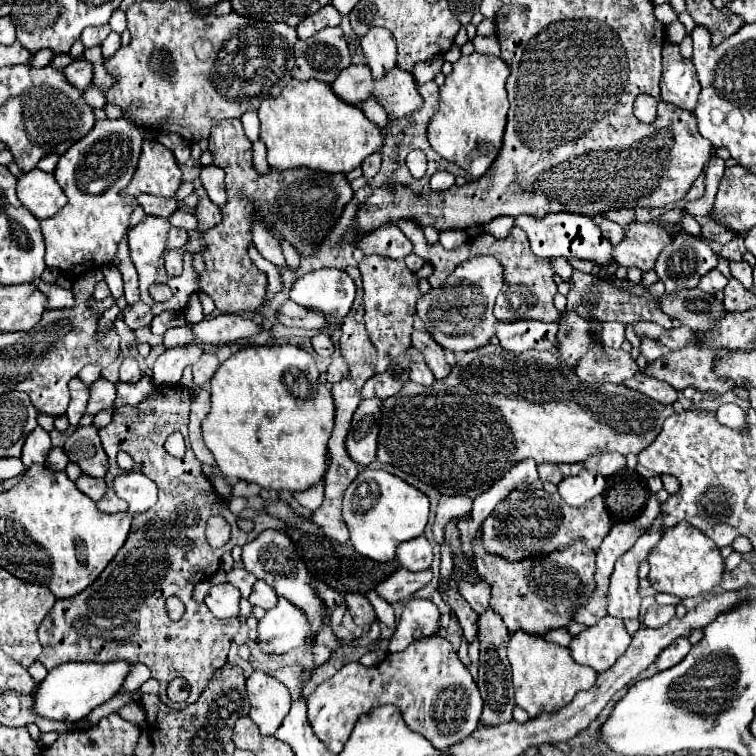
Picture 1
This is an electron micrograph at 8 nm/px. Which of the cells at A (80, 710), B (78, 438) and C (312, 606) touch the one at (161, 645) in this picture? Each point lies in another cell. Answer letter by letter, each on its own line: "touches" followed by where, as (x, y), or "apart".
A: touches (89, 661)
B: touches (104, 451)
C: touches (264, 530)

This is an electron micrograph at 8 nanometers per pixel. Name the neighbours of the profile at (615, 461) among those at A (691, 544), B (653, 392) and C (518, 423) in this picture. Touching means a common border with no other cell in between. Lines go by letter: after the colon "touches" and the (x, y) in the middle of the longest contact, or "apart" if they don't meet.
A: apart
B: apart
C: touches (604, 451)

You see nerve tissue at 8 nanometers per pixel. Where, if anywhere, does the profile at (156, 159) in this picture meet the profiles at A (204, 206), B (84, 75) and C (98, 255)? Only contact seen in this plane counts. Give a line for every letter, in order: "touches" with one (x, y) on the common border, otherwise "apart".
A: apart
B: apart
C: touches (133, 174)

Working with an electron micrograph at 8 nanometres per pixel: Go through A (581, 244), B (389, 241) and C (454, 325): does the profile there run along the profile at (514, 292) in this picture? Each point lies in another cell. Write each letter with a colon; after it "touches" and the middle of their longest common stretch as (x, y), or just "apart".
A: touches (529, 242)
B: touches (406, 236)
C: touches (473, 257)

